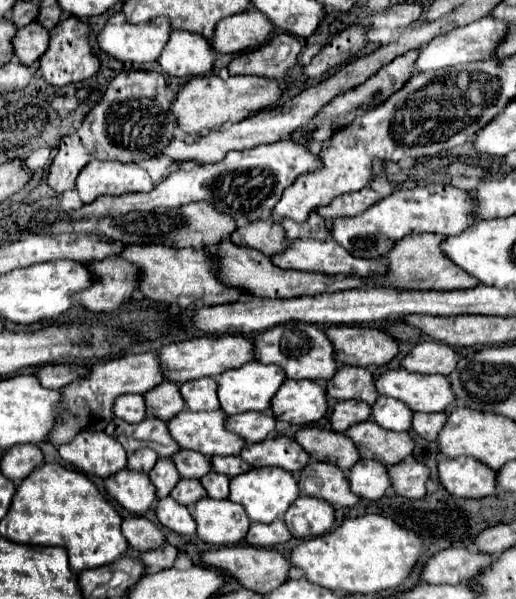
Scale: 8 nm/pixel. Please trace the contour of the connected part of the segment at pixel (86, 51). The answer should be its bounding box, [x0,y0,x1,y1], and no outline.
[39,16,101,86]

